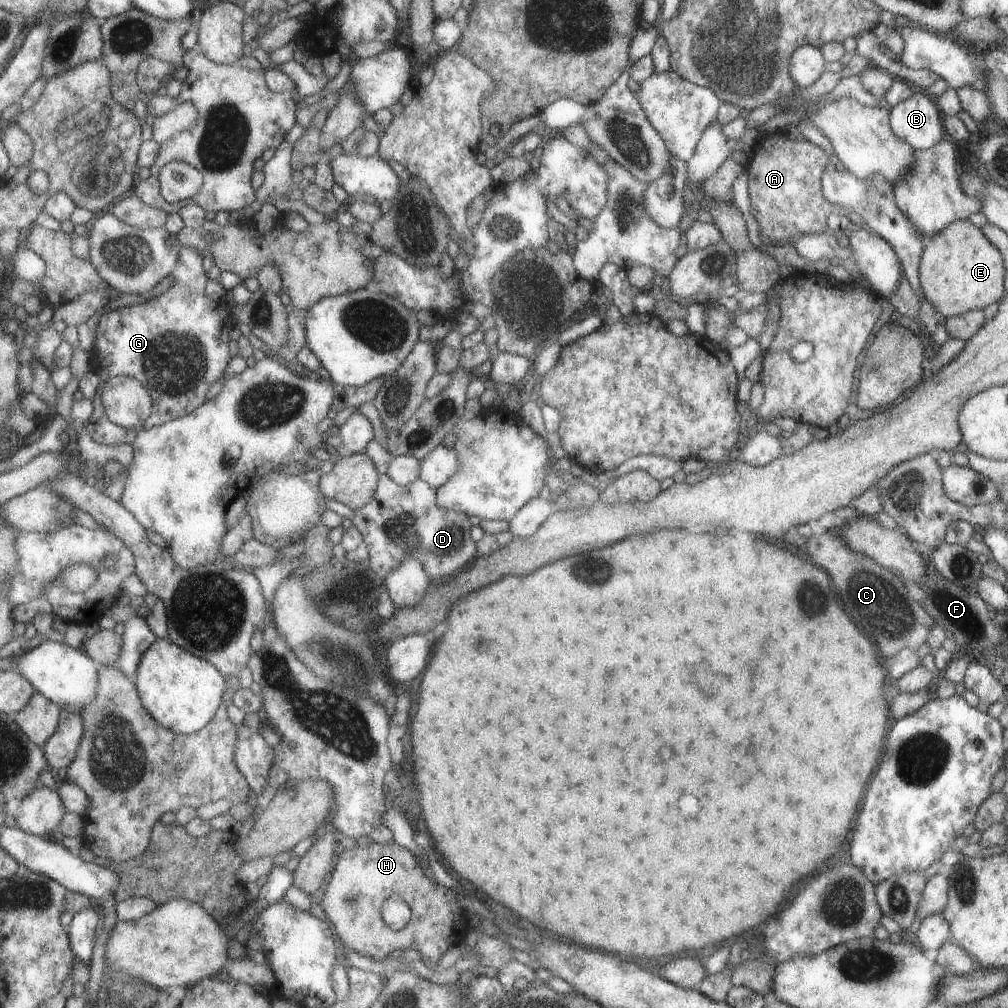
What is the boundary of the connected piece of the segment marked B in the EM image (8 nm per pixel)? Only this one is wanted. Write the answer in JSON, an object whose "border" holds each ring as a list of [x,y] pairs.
{"border":[[[914,90],[909,98],[888,108],[888,125],[912,150],[931,148],[946,137],[942,115],[923,90]]]}

